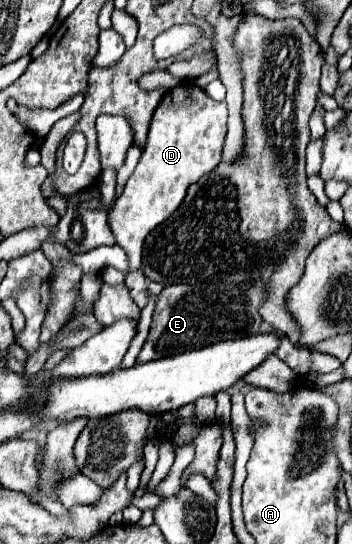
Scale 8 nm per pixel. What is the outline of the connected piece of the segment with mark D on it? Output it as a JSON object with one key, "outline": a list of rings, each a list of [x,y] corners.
{"outline":[[[178,85],[162,95],[150,123],[142,157],[130,175],[122,197],[114,203],[108,215],[108,225],[116,243],[124,247],[128,255],[128,271],[140,269],[146,235],[178,209],[192,183],[210,173],[222,161],[220,155],[226,139],[226,119],[226,103],[210,99],[198,85]]]}

